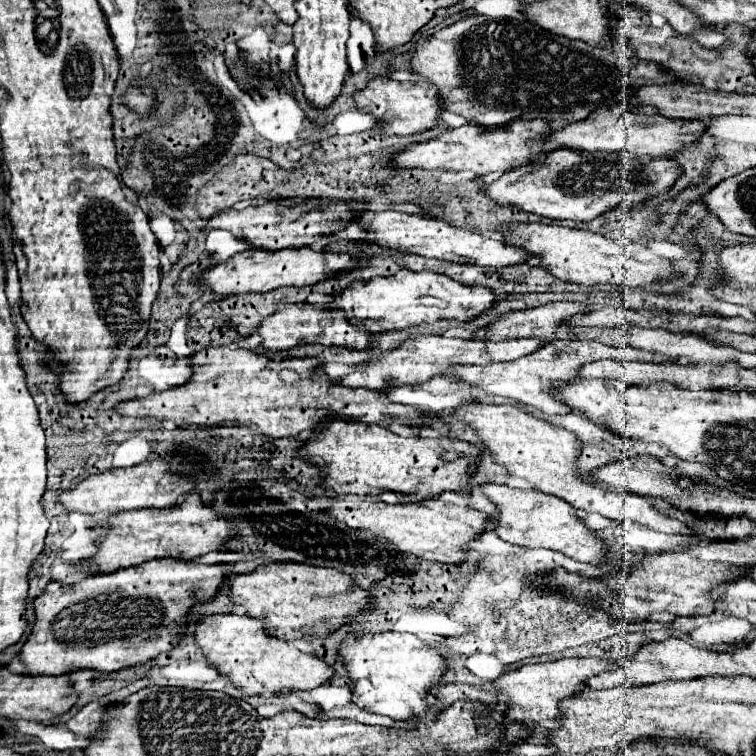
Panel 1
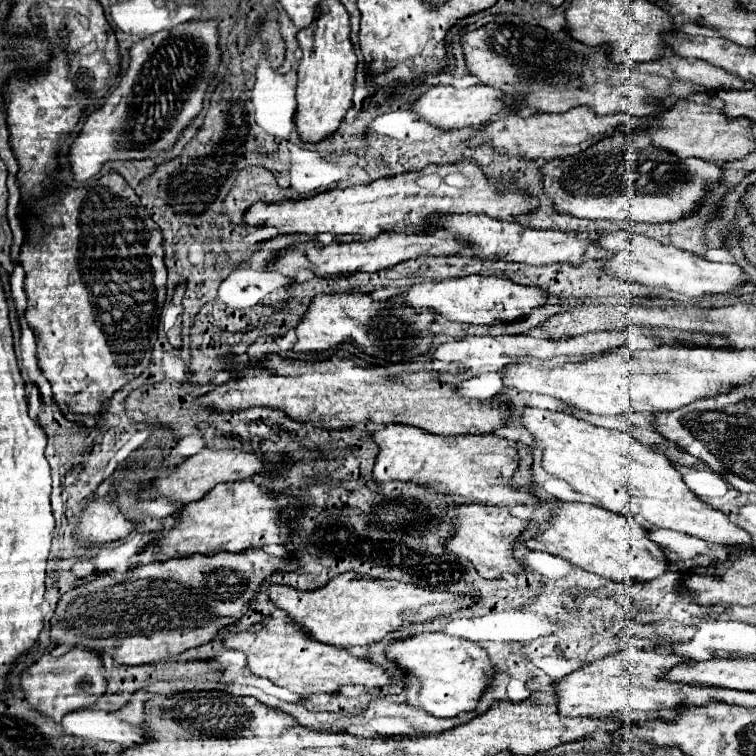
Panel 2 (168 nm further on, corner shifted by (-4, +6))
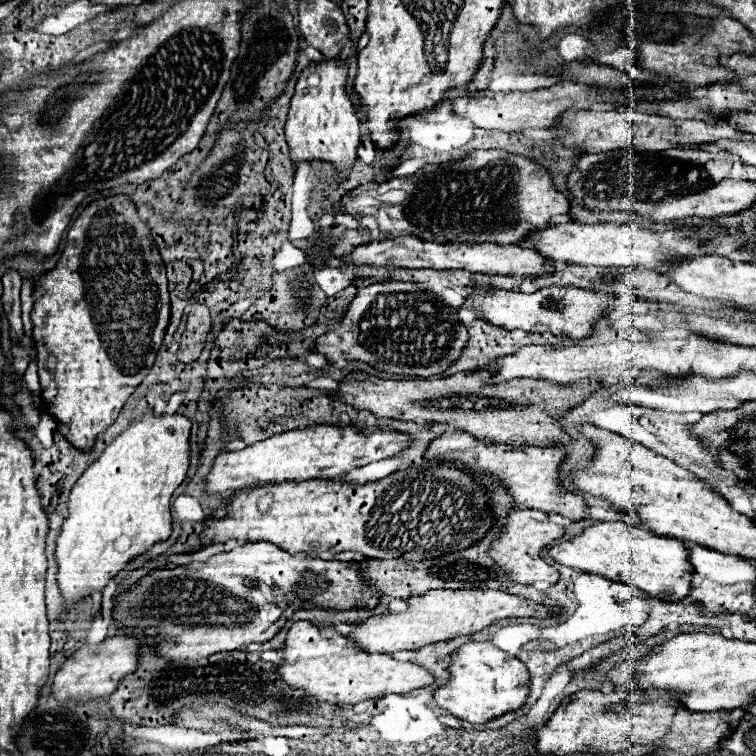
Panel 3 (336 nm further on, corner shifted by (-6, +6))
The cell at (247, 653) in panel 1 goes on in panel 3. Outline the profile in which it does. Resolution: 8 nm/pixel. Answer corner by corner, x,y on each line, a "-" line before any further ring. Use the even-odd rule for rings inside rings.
308,620
294,622
286,634
282,648
278,650
284,658
274,672
294,690
304,690
306,694
338,704
338,702
360,702
366,698
378,698
382,694
406,694
416,688
424,688
434,682
434,678
418,664
398,662
384,654
368,654
360,650
354,642
346,640
336,630
322,632
318,624

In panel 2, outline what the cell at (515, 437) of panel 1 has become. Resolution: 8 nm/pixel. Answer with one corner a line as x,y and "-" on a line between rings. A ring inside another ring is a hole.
524,408
524,426
544,446
542,466
548,474
566,480
576,492
602,502
602,508
642,524
684,532
722,546
752,546
750,534
736,526
724,512
704,504
682,480
672,462
630,434
606,430
572,414

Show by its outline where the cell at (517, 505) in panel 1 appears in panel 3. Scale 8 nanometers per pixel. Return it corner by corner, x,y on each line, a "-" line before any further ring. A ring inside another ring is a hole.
622,520
594,522
592,526
584,528
578,536
550,546
548,554
564,566
598,574
610,580
626,582
630,586
636,586
644,594
660,600
682,600
692,586
692,566
688,562
688,552
682,540
658,536
650,530
630,526

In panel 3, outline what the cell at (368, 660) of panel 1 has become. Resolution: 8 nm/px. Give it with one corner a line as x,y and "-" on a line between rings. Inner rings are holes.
470,640
462,644
456,652
452,652
450,658
452,658
448,664
450,678
446,684
440,684
440,688
434,690
434,700
442,710
450,712
452,716
472,724
484,724
490,718
516,710
526,702
530,674
524,662
518,660
516,656
502,652
490,642

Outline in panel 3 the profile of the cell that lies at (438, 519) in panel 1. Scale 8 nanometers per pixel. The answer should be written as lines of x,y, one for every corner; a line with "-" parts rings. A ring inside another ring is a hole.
512,510
506,516
506,524
498,530
498,536
492,540
488,548
488,556
506,572
512,582
518,584
534,584
534,582
548,582
554,584
560,574
544,562
540,550
554,542
558,536
564,534
562,526
556,526
548,520
548,514
536,510

